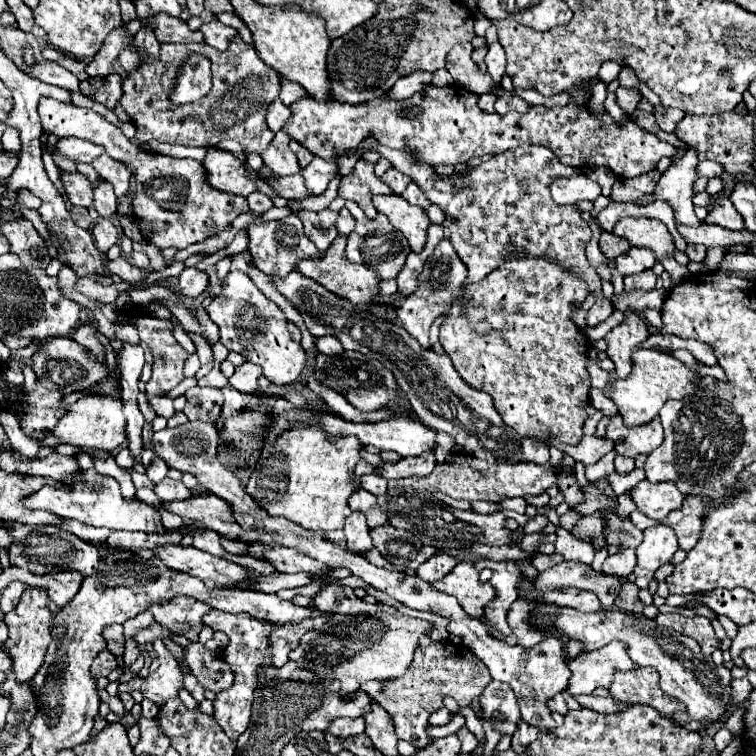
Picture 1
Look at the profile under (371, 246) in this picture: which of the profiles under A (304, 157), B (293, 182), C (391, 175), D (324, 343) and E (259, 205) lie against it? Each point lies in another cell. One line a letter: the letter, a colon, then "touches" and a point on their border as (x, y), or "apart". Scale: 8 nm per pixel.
A: apart
B: apart
C: apart
D: apart
E: apart

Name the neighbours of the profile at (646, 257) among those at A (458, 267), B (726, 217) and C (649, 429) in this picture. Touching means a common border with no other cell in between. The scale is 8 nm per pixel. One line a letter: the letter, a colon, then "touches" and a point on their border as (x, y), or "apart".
A: apart
B: apart
C: apart

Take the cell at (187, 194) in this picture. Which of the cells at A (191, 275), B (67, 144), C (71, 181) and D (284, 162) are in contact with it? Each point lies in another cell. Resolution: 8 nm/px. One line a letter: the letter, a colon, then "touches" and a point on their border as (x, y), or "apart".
A: apart
B: touches (85, 140)
C: apart
D: apart

